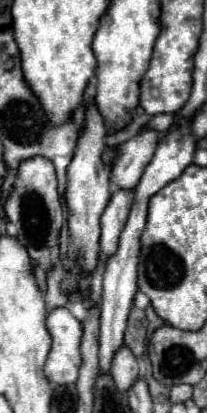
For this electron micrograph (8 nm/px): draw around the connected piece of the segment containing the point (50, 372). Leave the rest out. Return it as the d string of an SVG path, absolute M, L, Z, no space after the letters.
M55 308L47 316L47 330L53 338L51 352L45 362L45 376L55 384L73 384L77 382L79 366L81 366L81 322L67 310Z

